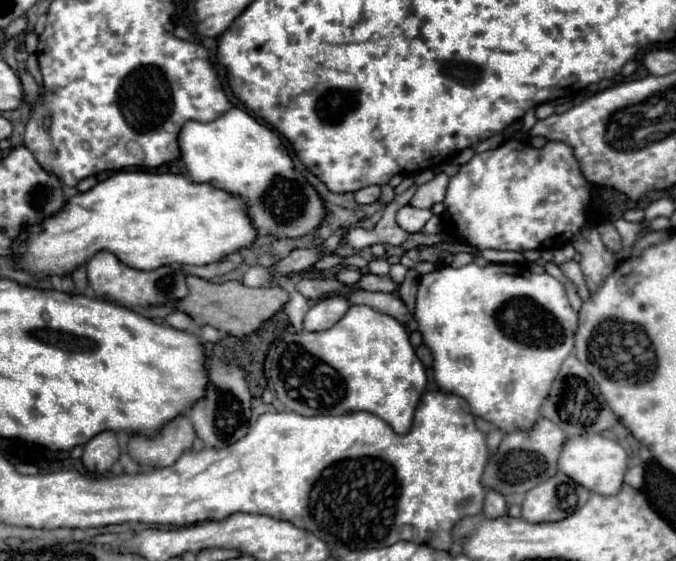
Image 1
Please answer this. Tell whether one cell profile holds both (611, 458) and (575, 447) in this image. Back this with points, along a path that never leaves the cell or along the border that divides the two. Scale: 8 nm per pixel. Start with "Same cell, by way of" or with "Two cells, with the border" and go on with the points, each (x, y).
Same cell, by way of (597, 467)

